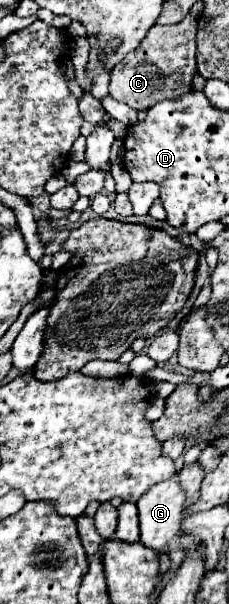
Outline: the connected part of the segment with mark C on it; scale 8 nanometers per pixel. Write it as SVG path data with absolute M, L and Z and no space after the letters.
M185 16L185 20L173 26L155 24L141 46L129 52L113 70L109 94L123 104L129 104L133 110L149 110L159 100L173 100L191 92L191 82L197 72L195 62L195 32L197 18Z

